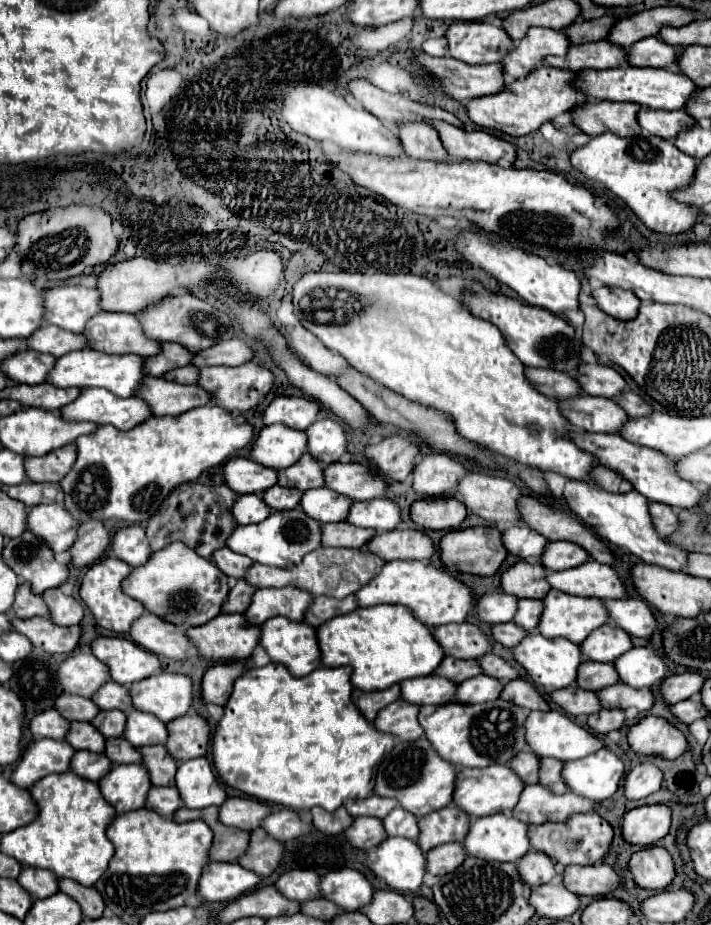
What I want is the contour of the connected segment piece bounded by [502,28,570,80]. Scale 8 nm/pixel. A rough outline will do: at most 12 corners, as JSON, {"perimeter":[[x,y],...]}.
{"perimeter":[[530,28],[502,60],[504,74],[522,78],[570,42],[552,28]]}

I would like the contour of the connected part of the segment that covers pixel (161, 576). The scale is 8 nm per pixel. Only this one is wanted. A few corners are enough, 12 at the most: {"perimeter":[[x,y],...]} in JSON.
{"perimeter":[[182,542],[122,590],[184,628],[216,618],[224,572]]}

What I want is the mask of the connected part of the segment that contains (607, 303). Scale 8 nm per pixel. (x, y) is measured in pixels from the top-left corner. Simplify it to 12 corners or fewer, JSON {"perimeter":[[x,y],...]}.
{"perimeter":[[598,288],[598,308],[616,320],[632,320],[640,300],[630,290]]}

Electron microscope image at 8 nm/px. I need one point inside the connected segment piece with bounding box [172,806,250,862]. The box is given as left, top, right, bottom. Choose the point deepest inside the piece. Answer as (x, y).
(230, 843)

